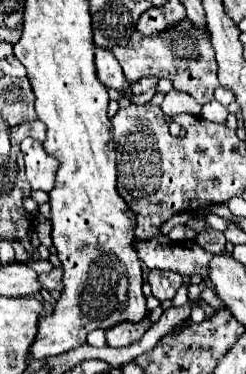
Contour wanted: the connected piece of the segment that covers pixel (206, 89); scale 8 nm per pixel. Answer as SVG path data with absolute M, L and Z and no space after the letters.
M186 17L156 35L142 35L136 31L126 47L116 47L112 53L118 59L120 67L124 69L128 81L138 81L142 77L168 79L172 81L176 91L184 91L190 97L194 97L200 105L204 105L214 99L214 89L220 85L216 57L208 37L210 37L208 29L196 27Z

